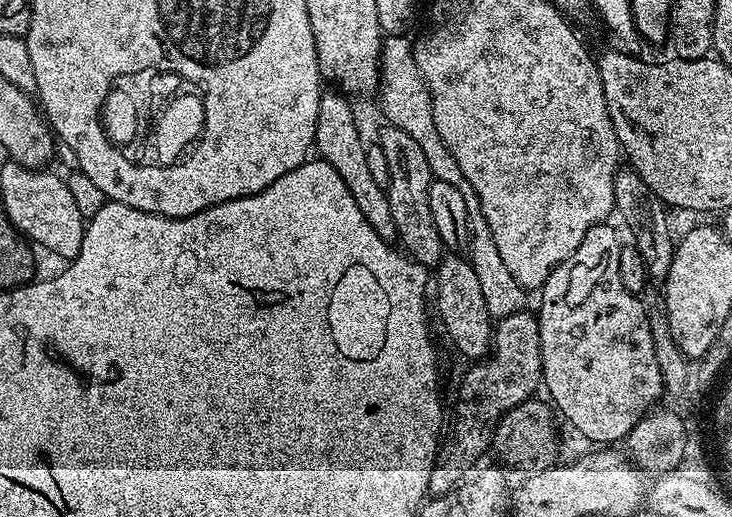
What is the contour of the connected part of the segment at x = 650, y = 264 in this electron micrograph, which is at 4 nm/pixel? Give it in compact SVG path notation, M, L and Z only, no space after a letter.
M624 166L616 173L614 186L615 211L624 215L628 228L632 231L631 243L642 254L642 262L648 271L648 279L652 282L663 282L670 274L670 262L676 253L677 241L672 240L672 232L668 229L668 212L664 201L642 182L642 178L631 166Z

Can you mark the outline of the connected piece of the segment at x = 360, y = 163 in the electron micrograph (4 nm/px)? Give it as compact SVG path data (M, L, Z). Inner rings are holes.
M321 91L314 148L319 159L334 166L334 170L338 170L338 178L346 182L346 190L350 190L358 210L362 210L362 218L366 218L366 222L374 226L374 234L378 234L378 238L392 242L397 239L397 234L394 217L390 215L388 194L385 187L374 182L373 176L369 173L366 163L366 140L360 137L360 128L356 125L356 116L352 113L352 104L348 100L351 99L339 91Z

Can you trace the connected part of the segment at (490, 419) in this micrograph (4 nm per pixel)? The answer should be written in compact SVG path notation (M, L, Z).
M512 312L508 317L497 319L492 333L492 351L483 360L475 361L469 367L472 369L461 378L456 392L456 413L450 416L452 440L445 439L436 450L436 462L428 483L429 497L445 496L455 490L481 463L484 451L489 451L501 418L514 406L537 395L536 387L541 387L544 378L542 342L539 319L529 312Z

